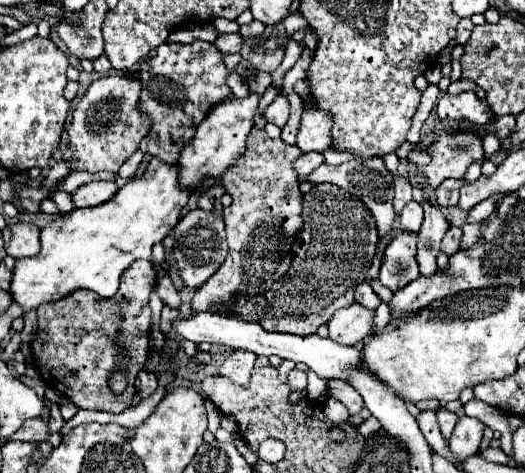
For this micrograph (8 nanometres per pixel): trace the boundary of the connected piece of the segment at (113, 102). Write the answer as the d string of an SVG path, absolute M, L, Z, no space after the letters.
M103 76L89 86L85 96L77 102L77 106L73 110L71 128L67 130L69 142L67 142L67 148L63 150L63 160L69 162L71 172L79 172L79 170L101 172L101 170L107 170L107 172L117 174L119 166L139 148L139 142L151 130L149 116L139 110L139 92L141 92L141 84L133 76Z

